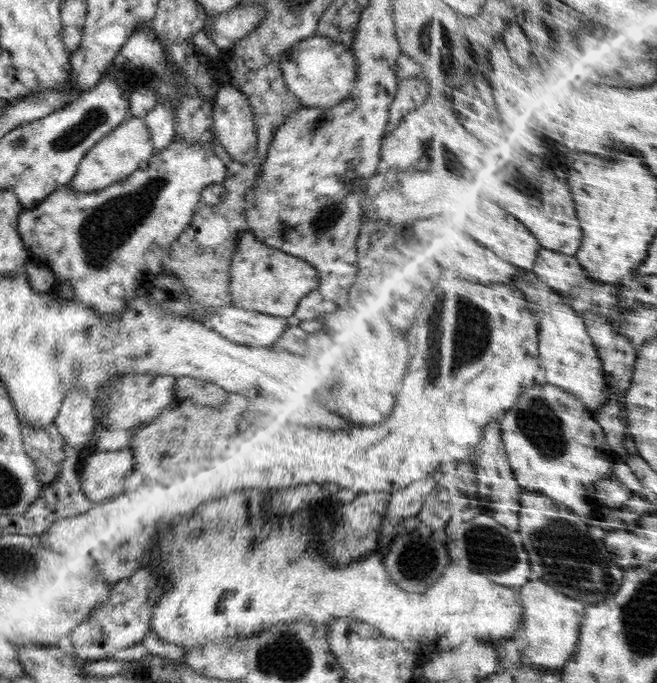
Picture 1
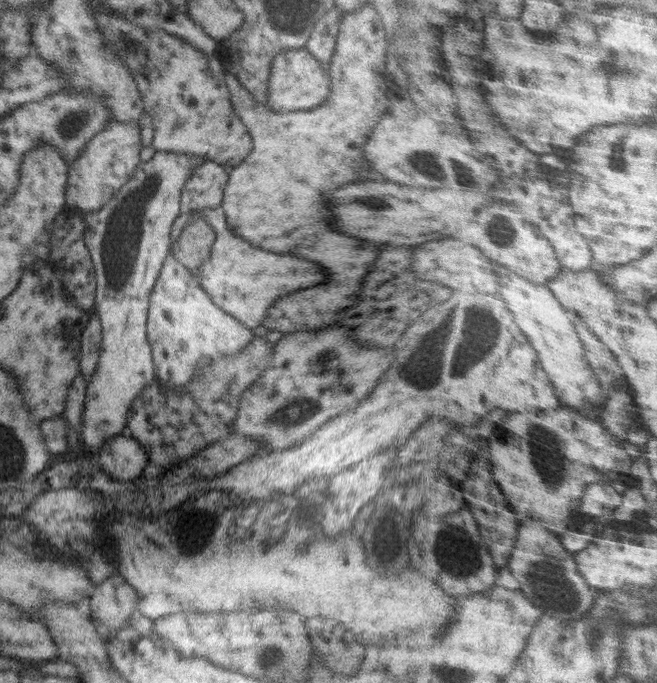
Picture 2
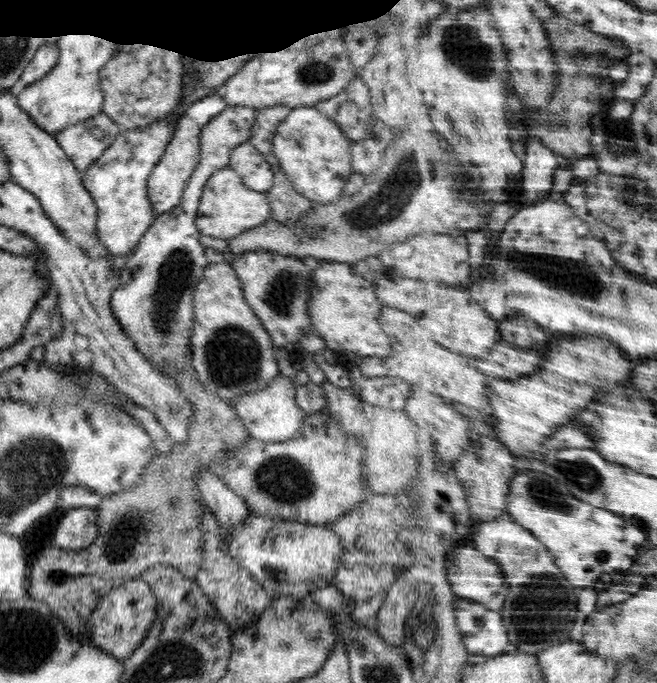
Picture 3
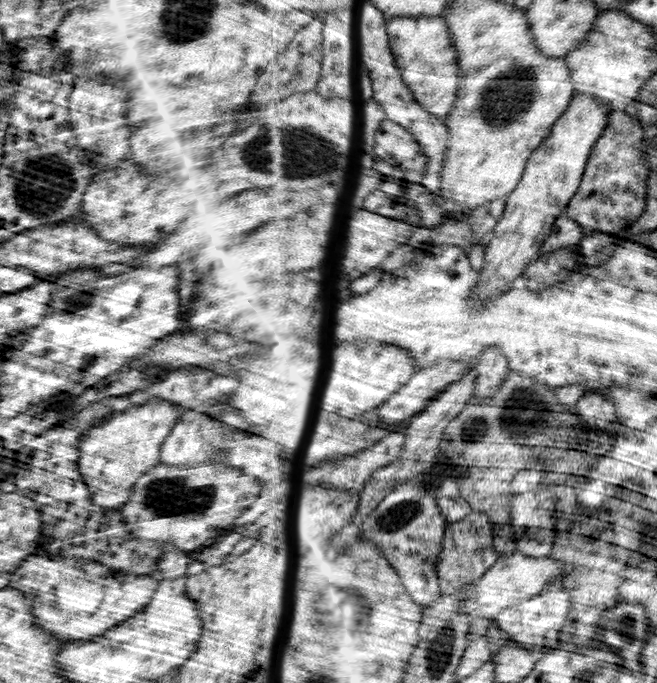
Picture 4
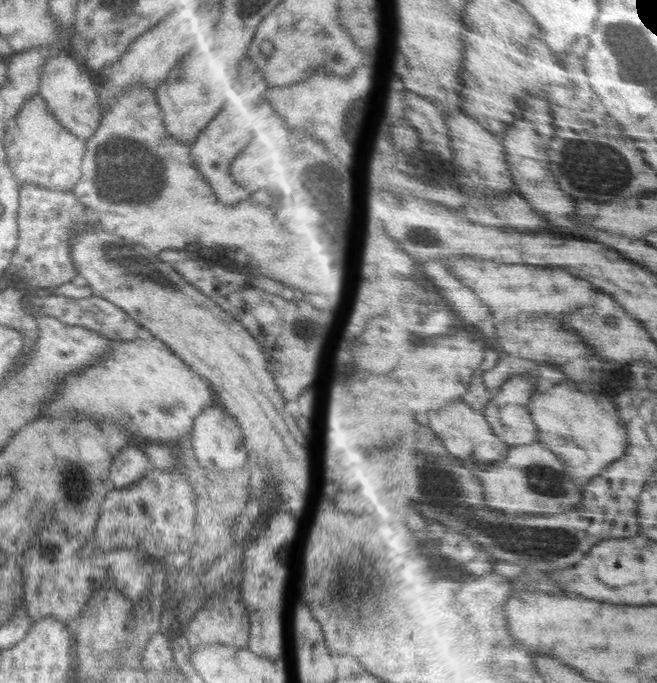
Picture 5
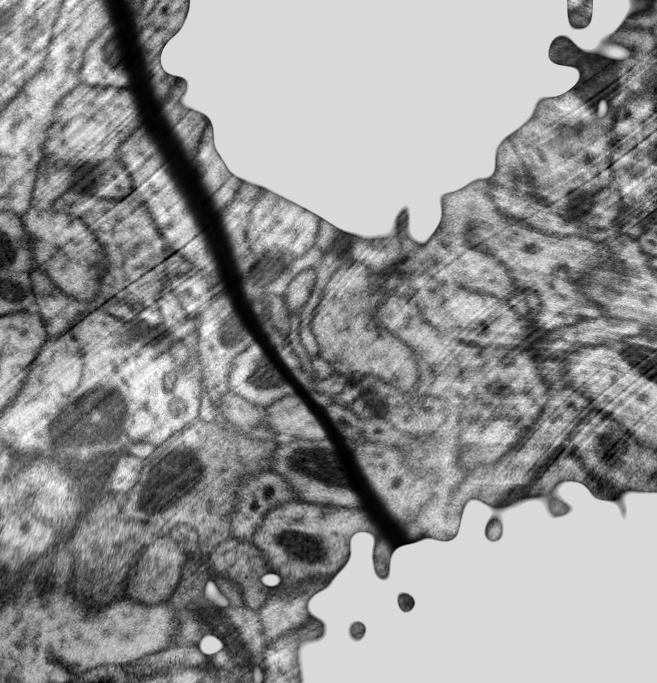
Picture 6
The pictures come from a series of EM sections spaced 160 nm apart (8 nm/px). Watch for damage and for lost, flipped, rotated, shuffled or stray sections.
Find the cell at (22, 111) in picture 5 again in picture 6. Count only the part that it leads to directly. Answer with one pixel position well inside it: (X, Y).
(91, 121)

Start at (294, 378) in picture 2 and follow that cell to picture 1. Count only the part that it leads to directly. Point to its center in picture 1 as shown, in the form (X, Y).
(368, 359)

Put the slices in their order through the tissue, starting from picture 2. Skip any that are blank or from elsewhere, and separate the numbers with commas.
2, 1, 3, 6, 4, 5

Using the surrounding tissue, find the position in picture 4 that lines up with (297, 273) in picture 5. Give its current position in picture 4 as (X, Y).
(391, 244)

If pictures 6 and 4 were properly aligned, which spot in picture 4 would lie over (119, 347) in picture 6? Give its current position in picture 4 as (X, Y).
(603, 298)

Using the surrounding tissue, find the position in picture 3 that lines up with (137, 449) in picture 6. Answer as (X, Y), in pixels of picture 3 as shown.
(85, 500)

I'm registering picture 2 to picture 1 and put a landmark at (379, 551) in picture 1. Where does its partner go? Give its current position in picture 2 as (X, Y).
(346, 549)

